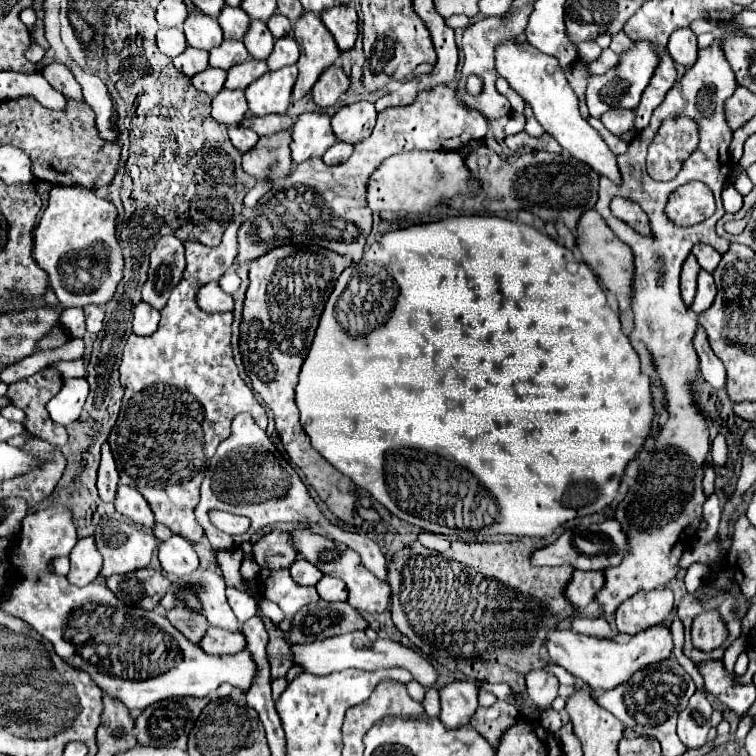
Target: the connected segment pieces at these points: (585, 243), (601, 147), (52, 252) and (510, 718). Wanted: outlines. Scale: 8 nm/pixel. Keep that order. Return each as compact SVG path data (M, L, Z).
M594 209L580 217L576 237L582 261L596 273L596 277L600 277L602 285L616 295L620 311L630 309L630 275L634 275L634 255L630 255L630 247L626 247L626 243L622 243L610 227L606 227L606 221Z
M506 41L496 51L496 71L510 83L512 89L518 91L518 95L524 101L532 105L538 123L546 129L546 133L550 133L564 147L564 151L568 151L574 159L588 163L600 177L606 177L612 183L622 183L616 155L602 141L598 131L592 129L586 123L586 119L580 115L578 97L568 87L564 71L560 69L554 57L538 51L536 47L530 47L528 43L516 45L512 41Z
M54 185L50 189L48 207L34 233L34 261L40 269L48 273L50 287L64 307L86 307L108 303L124 273L124 257L116 239L116 207L112 201L98 197L94 189L84 187L62 187Z
M496 701L492 707L478 707L470 719L470 727L476 729L492 747L498 745L502 733L518 721L520 713L506 701Z

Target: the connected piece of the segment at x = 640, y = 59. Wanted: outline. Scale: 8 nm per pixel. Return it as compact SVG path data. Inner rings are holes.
M640 41L634 49L626 51L620 57L618 67L610 69L606 75L588 75L588 87L586 87L586 101L592 117L600 117L608 109L624 107L624 109L636 109L640 103L640 95L646 89L654 69L658 65L658 51L650 47L650 43Z

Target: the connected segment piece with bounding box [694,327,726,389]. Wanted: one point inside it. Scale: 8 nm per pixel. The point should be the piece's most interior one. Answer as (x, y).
(711, 367)

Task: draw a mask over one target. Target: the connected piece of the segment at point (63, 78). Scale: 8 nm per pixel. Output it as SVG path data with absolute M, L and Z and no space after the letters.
M50 63L50 65L44 65L42 67L42 75L44 79L58 91L62 91L64 95L70 95L70 97L78 97L82 99L82 89L80 85L76 83L74 75L70 73L70 69L62 63Z

